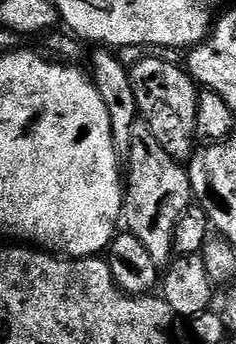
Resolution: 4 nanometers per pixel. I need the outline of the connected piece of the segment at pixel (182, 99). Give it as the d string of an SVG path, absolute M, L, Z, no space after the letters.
M143 59L130 68L131 84L142 123L149 125L153 137L157 137L161 149L165 149L169 157L187 161L197 150L195 134L200 88L180 64L179 67L167 59Z

